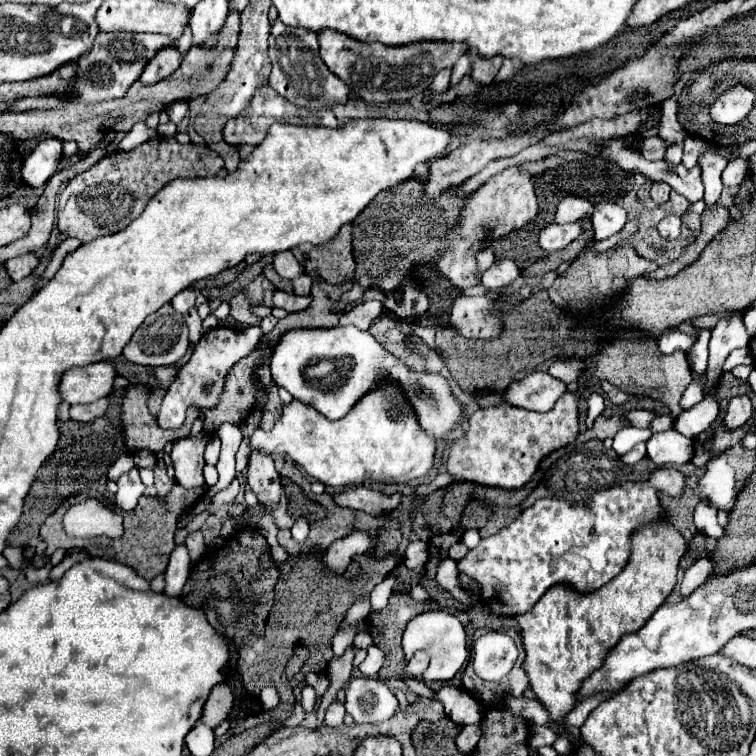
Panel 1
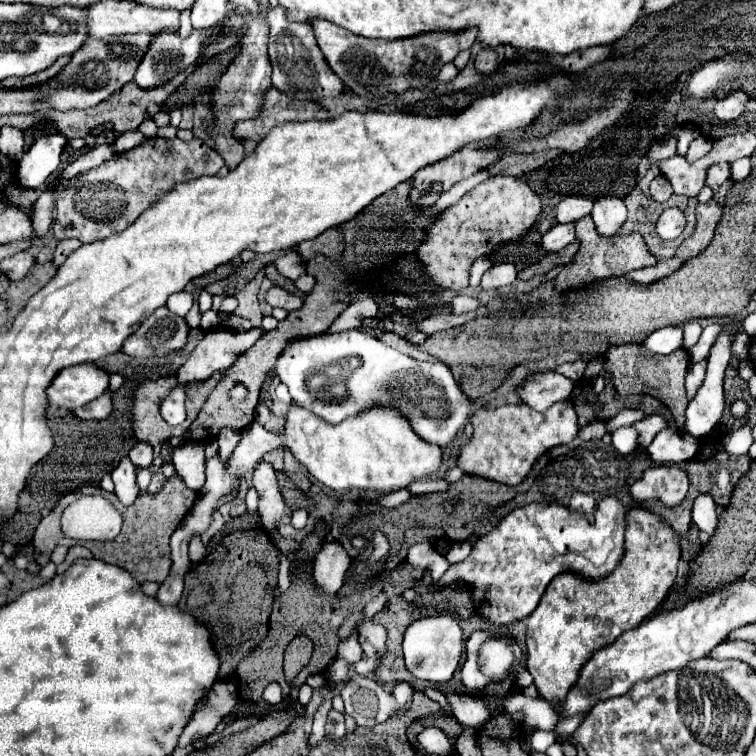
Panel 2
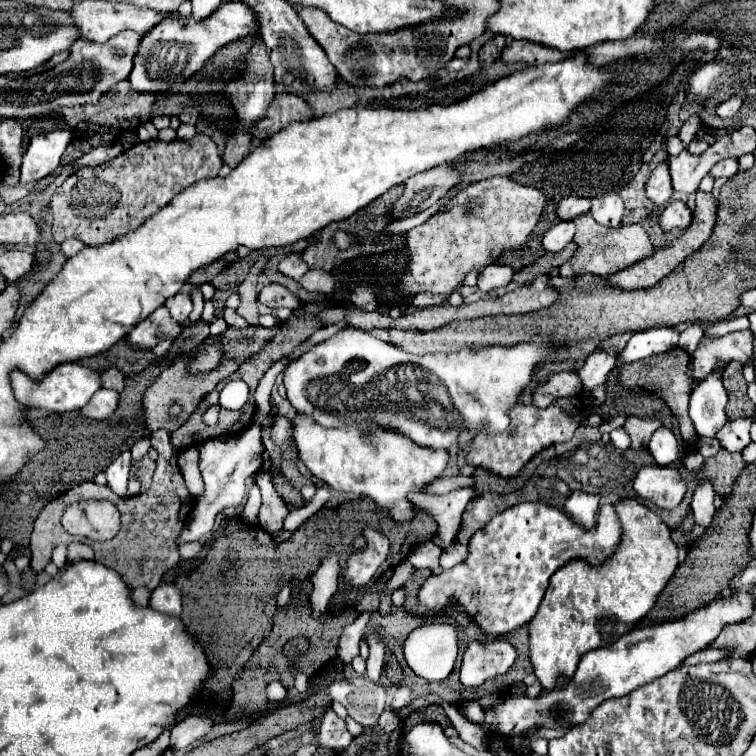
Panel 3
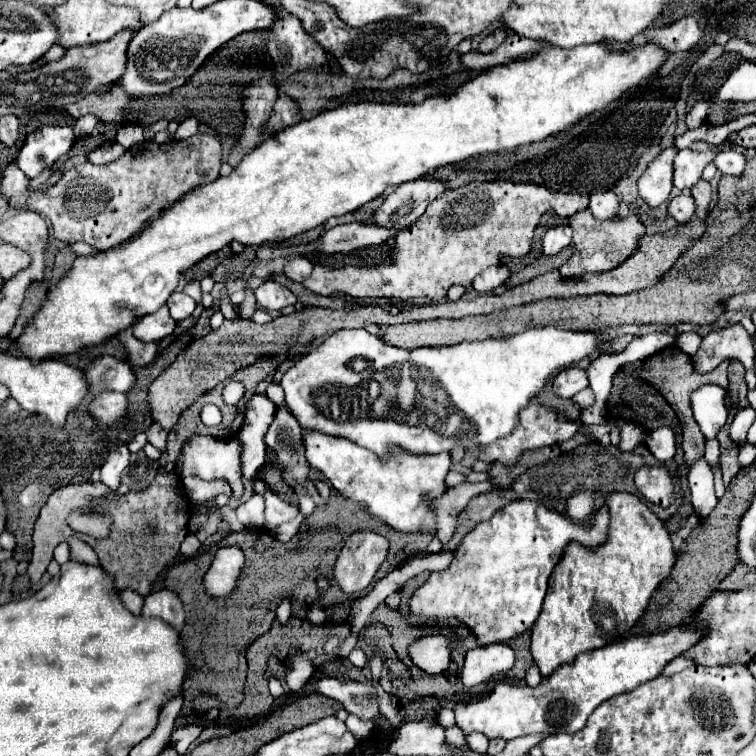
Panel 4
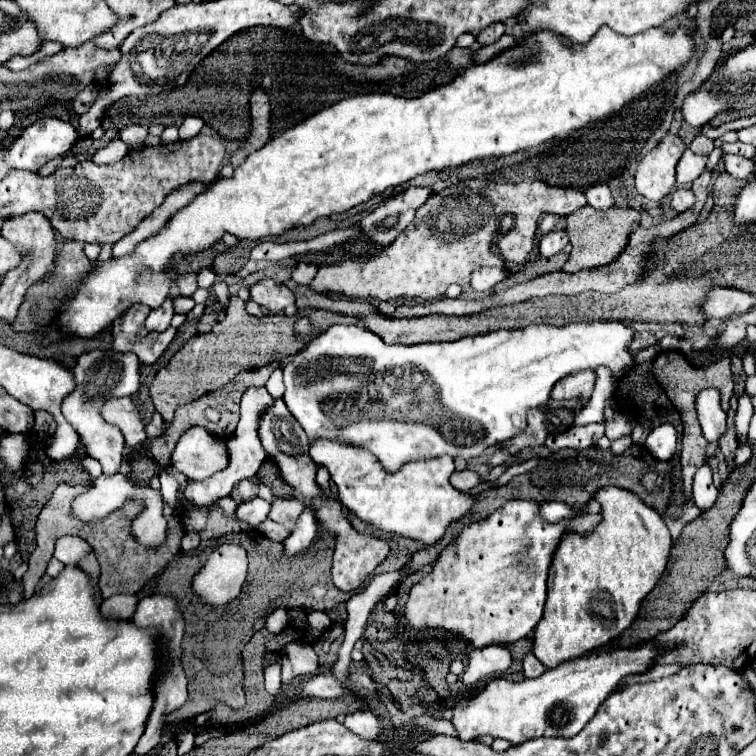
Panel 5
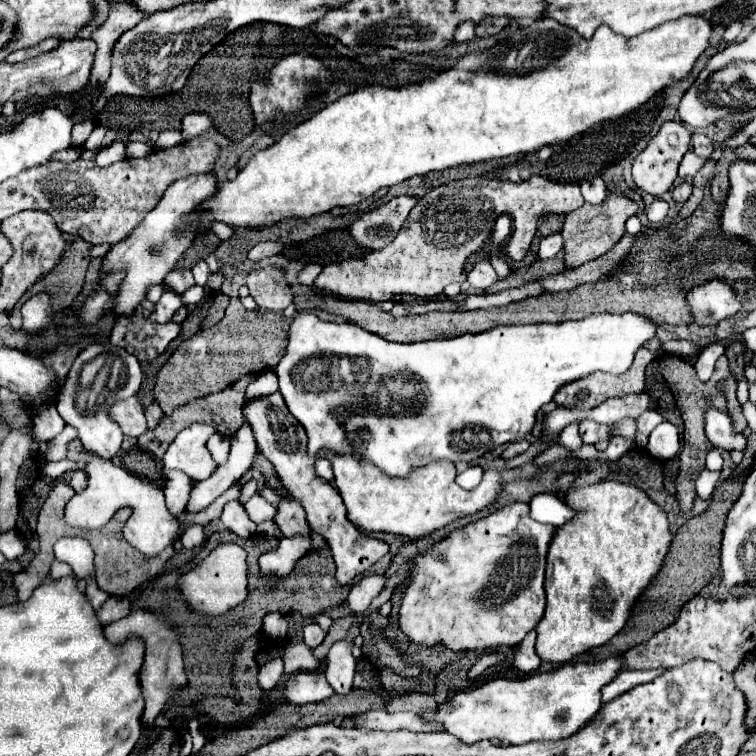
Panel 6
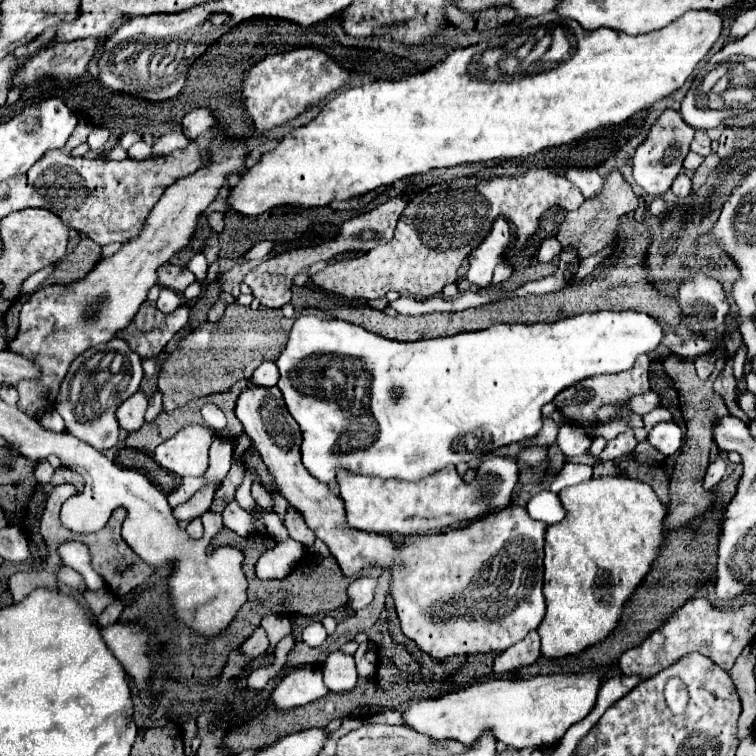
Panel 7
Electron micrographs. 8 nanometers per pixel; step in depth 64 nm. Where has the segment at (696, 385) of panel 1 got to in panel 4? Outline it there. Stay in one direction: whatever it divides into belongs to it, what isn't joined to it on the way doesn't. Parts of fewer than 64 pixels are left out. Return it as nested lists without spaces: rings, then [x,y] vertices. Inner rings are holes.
[[[732,322],[728,328],[710,332],[702,338],[702,344],[694,356],[694,368],[698,372],[714,370],[722,360],[736,358],[746,370],[754,368],[753,337],[740,322]]]

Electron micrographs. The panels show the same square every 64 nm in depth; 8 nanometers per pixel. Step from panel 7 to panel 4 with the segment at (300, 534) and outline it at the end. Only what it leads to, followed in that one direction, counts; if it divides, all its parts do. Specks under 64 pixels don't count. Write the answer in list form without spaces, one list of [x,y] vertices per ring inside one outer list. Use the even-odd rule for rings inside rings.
[[[266,494],[266,524],[268,526],[278,526],[284,522],[290,522],[298,516],[298,506],[288,504],[284,500],[280,500],[276,494]]]

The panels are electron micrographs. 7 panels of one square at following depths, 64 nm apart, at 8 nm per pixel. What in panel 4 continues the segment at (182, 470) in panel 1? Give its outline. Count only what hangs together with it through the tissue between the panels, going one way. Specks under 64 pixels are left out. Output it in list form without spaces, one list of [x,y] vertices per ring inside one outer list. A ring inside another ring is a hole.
[[[184,478],[182,480],[184,490],[188,494],[188,498],[198,504],[198,502],[208,502],[212,498],[216,498],[218,494],[226,494],[228,496],[228,484],[224,484],[224,480],[200,480],[200,478]]]

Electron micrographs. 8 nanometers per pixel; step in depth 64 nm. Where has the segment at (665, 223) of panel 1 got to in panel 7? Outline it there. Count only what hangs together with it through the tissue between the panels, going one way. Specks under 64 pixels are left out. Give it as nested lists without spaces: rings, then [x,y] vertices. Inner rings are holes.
[[[682,172],[682,174],[678,176],[678,180],[672,184],[672,192],[674,192],[676,196],[684,198],[684,196],[690,194],[690,190],[692,190],[692,180],[690,180],[690,176],[686,176],[686,174]]]

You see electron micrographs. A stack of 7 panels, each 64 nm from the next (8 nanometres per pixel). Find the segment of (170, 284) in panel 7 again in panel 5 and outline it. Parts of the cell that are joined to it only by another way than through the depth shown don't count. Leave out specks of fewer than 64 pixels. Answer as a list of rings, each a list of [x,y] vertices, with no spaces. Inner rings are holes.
[[[180,274],[180,276],[174,280],[174,284],[176,284],[176,288],[178,288],[178,294],[182,294],[182,296],[190,296],[190,294],[194,294],[194,290],[198,288],[194,274]]]

